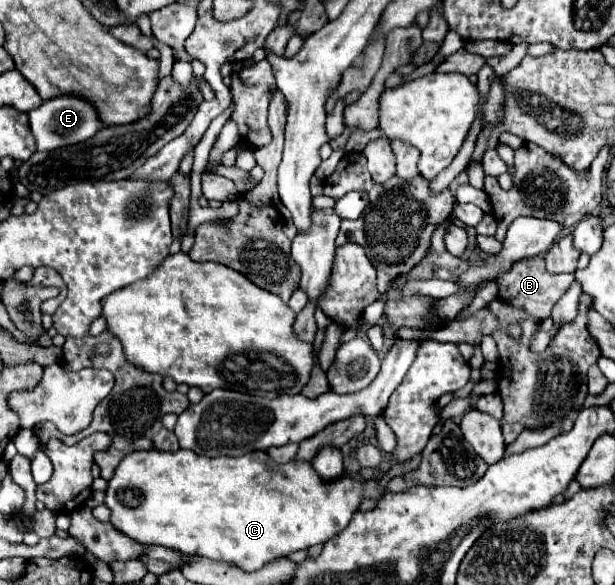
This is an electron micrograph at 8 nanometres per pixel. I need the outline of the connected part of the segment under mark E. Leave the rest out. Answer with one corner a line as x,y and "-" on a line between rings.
81,95
53,97
41,103
37,109
31,109
27,115
29,115
31,133
37,143
37,151
53,151
59,147
69,147
87,141
89,137
95,137
95,133
105,127
105,123
99,119
95,105
91,101
85,101

